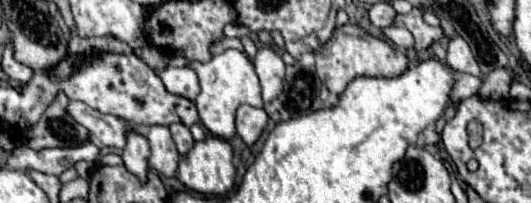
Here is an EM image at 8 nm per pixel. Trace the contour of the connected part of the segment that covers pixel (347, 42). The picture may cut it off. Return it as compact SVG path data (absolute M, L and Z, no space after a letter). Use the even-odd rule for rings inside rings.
M340 25L334 29L332 39L328 39L318 51L316 57L316 75L320 81L330 89L330 93L340 95L346 85L358 75L372 75L372 77L394 77L400 75L408 67L406 55L400 55L390 43L366 33L358 25Z

